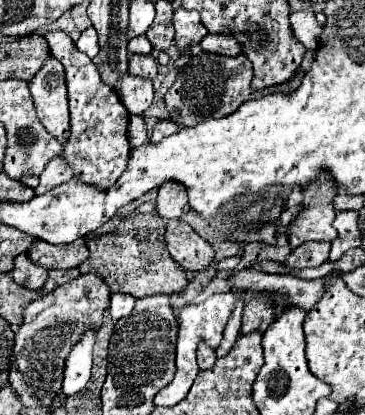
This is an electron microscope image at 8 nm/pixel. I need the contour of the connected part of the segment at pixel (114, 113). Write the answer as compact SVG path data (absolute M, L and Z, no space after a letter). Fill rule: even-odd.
M49 31L43 35L47 39L49 51L65 67L65 81L69 91L69 109L71 109L71 137L65 145L65 159L75 169L75 177L81 177L83 183L95 185L98 189L112 187L127 167L129 159L129 139L127 125L129 113L119 101L115 89L101 81L101 75L93 61L85 57L71 37L63 31Z

